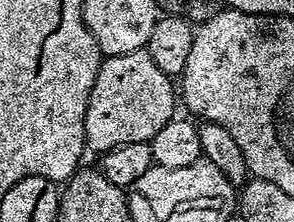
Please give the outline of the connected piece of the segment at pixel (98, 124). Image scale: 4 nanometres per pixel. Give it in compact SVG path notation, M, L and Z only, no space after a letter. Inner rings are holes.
M146 49L124 56L103 57L84 120L87 147L91 151L105 152L124 144L150 143L156 132L160 132L160 128L176 114L176 86L170 82L173 82L171 75L156 68Z

